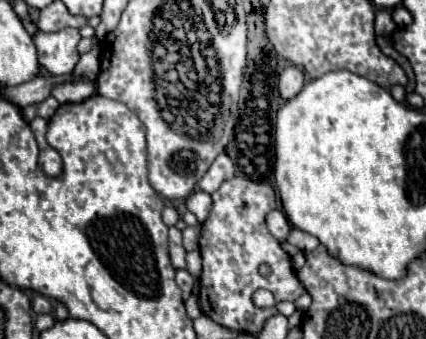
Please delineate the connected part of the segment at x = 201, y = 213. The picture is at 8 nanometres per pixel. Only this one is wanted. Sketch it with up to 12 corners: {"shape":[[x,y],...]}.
{"shape":[[197,191],[187,199],[187,209],[203,223],[211,211],[211,195]]}

